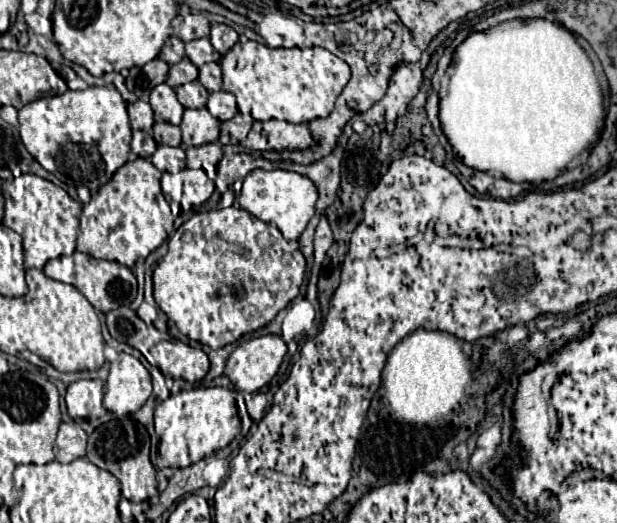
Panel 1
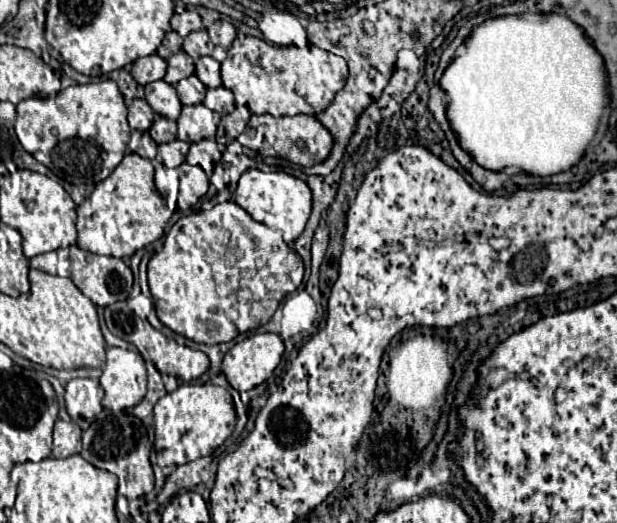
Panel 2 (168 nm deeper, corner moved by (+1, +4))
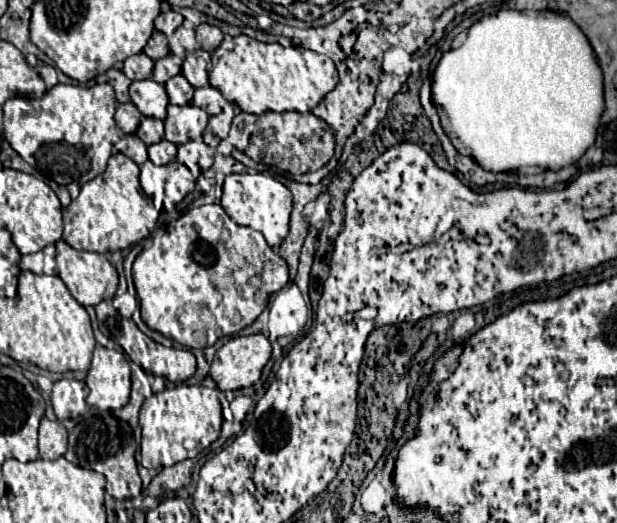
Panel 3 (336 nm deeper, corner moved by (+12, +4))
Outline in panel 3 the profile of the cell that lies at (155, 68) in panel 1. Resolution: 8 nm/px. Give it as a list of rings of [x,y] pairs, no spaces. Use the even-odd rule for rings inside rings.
[[[140,52],[140,54],[134,54],[124,60],[122,72],[130,80],[144,80],[144,78],[152,76],[152,68],[154,68],[154,60],[148,58],[144,52]]]

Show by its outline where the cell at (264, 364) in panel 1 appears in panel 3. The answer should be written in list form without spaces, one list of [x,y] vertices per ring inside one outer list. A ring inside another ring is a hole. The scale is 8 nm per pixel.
[[[234,336],[214,356],[210,376],[220,390],[242,390],[254,386],[270,360],[272,346],[266,336]]]

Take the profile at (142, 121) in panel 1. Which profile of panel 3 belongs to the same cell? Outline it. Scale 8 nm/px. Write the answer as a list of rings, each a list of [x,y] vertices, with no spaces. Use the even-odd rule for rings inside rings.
[[[128,102],[128,104],[118,104],[116,106],[116,116],[114,116],[114,120],[116,120],[116,126],[124,132],[124,134],[132,134],[132,132],[136,132],[136,128],[138,128],[138,124],[140,124],[140,112],[136,110],[136,106],[132,104],[132,102]]]

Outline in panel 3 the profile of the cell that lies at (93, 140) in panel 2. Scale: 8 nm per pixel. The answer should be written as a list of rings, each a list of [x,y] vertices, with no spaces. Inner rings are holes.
[[[56,84],[42,98],[10,98],[3,108],[4,139],[44,178],[56,184],[84,184],[106,170],[120,130],[114,122],[116,98],[108,84],[90,88]]]

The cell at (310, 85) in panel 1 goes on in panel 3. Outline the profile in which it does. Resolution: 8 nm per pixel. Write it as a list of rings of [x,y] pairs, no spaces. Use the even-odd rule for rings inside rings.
[[[226,36],[212,52],[212,64],[210,84],[220,90],[228,102],[238,104],[242,112],[250,114],[262,114],[268,110],[312,112],[338,84],[336,66],[328,56],[306,48],[302,48],[302,52],[294,46],[284,48],[278,42],[258,42],[250,36]]]

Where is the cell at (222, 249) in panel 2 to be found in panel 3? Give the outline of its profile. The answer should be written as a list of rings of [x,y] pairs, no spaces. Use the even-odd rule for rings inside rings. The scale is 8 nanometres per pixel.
[[[210,204],[192,208],[182,218],[156,230],[152,246],[136,256],[132,276],[142,320],[148,328],[162,332],[166,338],[172,338],[186,348],[206,348],[218,338],[238,334],[242,328],[250,326],[268,306],[270,296],[288,284],[288,266],[272,252],[260,232],[238,226],[220,204]]]

